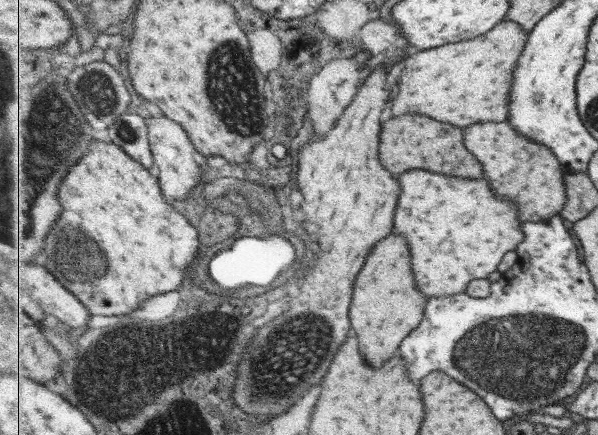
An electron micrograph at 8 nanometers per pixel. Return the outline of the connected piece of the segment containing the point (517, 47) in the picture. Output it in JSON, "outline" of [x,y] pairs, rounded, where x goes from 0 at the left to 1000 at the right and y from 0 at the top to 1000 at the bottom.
{"outline":[[[844,48],[819,71],[816,80],[747,101],[742,108],[682,124],[674,138],[676,159],[667,193],[667,221],[661,221],[661,257],[664,267],[677,262],[714,262],[731,276],[754,280],[761,290],[781,294],[798,280],[839,280],[856,264],[858,211],[863,156],[868,154],[871,129],[876,129],[888,76],[878,71],[863,48]]]}

